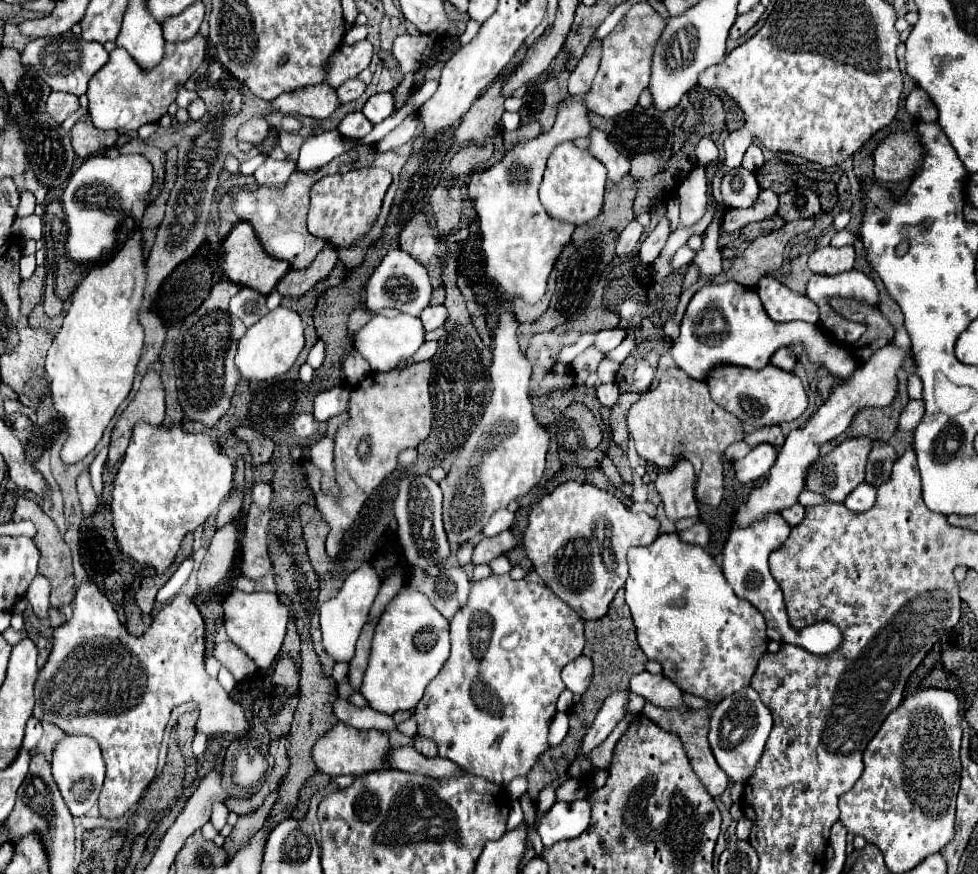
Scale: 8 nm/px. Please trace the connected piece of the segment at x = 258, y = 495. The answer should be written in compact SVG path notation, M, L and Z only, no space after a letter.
M261 481L261 483L255 483L253 485L253 501L255 503L261 503L261 505L269 505L271 503L271 497L273 497L273 487L271 487L271 481Z

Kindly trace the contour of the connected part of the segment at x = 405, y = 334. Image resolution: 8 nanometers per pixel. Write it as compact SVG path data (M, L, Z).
M399 313L395 317L375 315L365 327L359 329L355 337L355 349L369 361L373 371L393 371L399 367L401 359L411 357L423 345L423 337L425 337L425 329L419 317L405 313Z

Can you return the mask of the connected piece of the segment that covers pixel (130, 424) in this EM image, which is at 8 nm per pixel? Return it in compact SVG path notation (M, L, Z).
M149 371L143 377L141 387L135 393L133 401L125 407L125 411L119 415L113 427L107 465L115 465L123 457L137 421L161 425L163 415L165 415L165 391L161 383L161 375L159 371Z

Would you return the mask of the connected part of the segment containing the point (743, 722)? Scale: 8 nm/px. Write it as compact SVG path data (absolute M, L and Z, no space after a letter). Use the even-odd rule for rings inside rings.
M745 687L723 701L719 701L709 711L709 747L719 763L719 767L729 775L731 781L747 781L759 761L765 741L771 733L773 719L769 707L759 699L753 687Z

